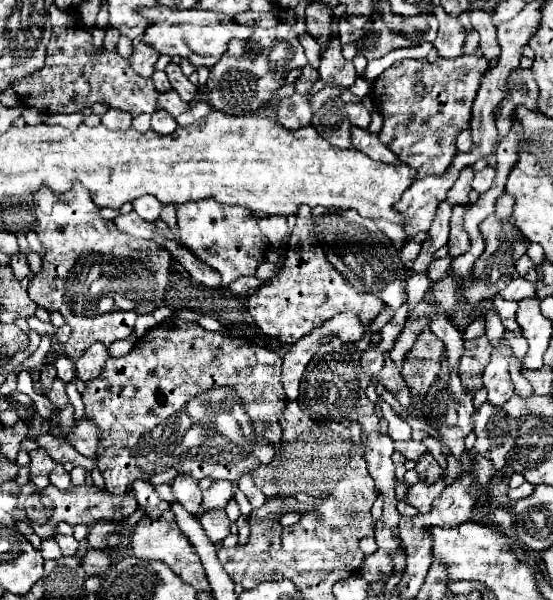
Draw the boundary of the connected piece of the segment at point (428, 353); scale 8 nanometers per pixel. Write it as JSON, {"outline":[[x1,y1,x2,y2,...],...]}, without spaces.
{"outline":[[430,329,422,331,412,351,406,355,402,367,402,377,410,387,414,401,420,401,420,397,436,381,442,355,444,355,444,343]]}

